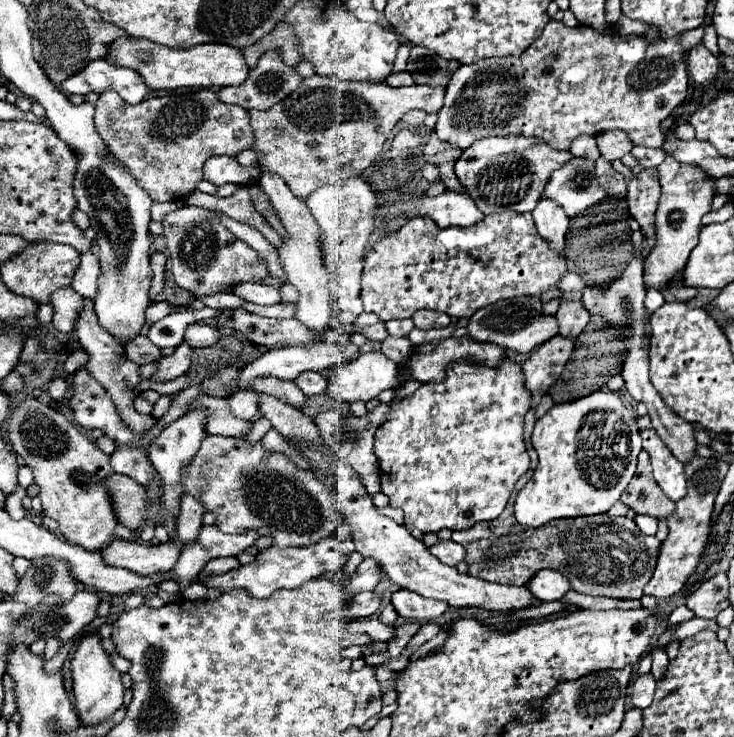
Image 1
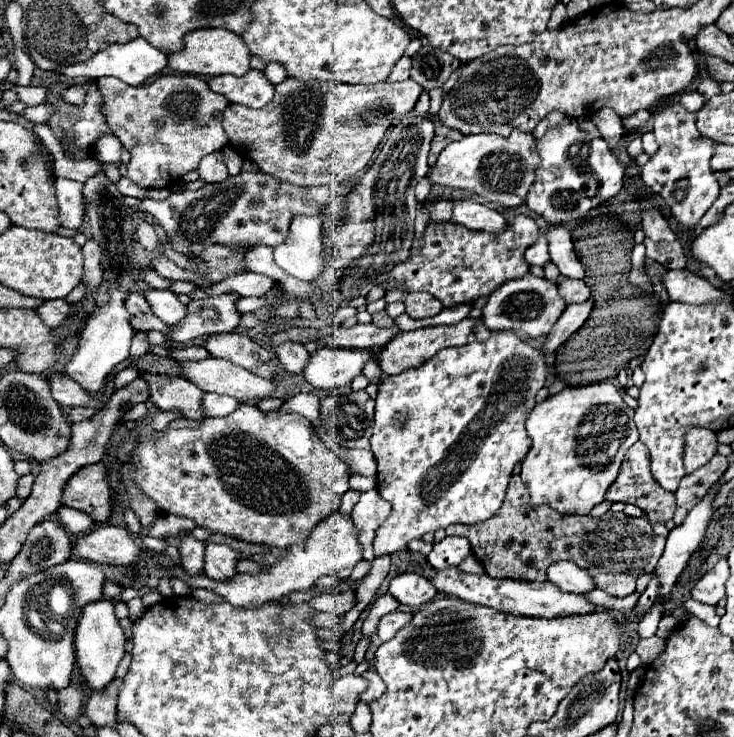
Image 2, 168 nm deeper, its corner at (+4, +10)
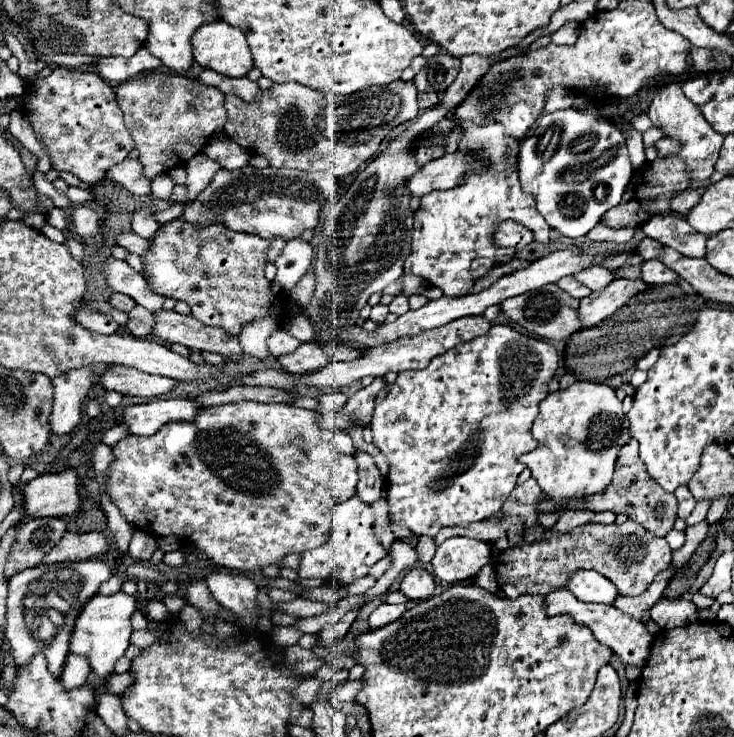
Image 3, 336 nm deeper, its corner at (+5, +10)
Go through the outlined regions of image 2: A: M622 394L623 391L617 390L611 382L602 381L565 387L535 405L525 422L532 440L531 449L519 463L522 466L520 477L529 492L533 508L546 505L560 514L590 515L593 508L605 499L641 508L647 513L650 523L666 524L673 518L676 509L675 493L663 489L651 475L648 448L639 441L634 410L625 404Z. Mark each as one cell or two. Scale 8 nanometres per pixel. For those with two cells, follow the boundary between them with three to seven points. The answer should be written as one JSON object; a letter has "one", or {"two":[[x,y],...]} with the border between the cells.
{"A":{"two":[[638,441],[624,454],[616,478],[608,486],[604,498]]}}

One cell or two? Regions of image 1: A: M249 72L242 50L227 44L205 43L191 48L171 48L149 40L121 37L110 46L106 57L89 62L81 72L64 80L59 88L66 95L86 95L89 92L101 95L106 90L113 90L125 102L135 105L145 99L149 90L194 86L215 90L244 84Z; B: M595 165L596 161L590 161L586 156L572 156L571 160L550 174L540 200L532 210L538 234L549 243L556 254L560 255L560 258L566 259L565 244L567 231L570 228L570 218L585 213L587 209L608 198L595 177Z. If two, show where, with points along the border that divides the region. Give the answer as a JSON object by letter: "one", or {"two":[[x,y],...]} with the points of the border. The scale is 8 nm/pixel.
{"A":{"two":[[106,56],[112,63],[134,69],[150,89]]},"B":{"two":[[541,197],[547,197],[552,200],[569,218]]}}

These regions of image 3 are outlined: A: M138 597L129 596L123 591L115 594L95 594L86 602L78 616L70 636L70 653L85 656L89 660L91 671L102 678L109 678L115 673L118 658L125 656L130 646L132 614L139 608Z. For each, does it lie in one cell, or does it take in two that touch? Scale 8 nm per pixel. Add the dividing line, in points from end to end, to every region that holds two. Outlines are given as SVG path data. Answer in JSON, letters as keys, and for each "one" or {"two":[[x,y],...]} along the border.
{"A":"one"}

